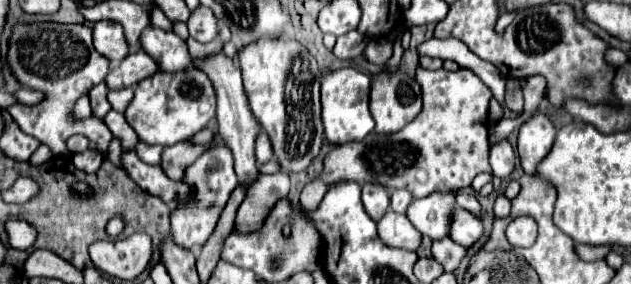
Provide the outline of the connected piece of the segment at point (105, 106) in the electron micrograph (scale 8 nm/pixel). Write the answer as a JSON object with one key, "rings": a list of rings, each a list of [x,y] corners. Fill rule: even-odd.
{"rings":[[[99,83],[97,87],[93,87],[89,91],[89,101],[91,101],[91,109],[93,109],[93,117],[99,117],[103,119],[109,111],[111,111],[111,105],[107,103],[107,85],[105,83]]]}

